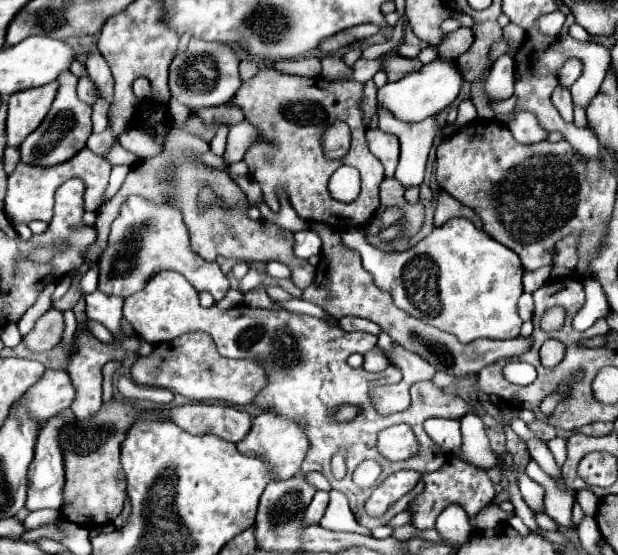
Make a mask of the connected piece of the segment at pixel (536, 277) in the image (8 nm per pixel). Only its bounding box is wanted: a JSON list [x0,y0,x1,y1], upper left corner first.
[523,266,551,294]

